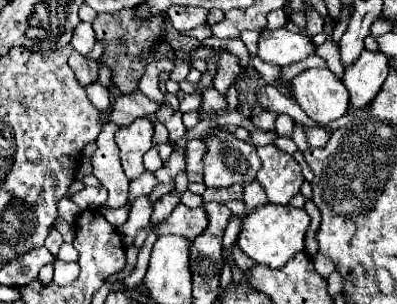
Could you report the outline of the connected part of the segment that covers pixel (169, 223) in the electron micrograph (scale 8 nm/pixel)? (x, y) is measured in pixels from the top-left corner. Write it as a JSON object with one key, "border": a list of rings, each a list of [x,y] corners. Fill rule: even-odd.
{"border":[[[177,204],[177,208],[171,212],[171,216],[163,224],[159,224],[155,228],[155,232],[157,232],[157,236],[177,234],[187,240],[193,240],[199,234],[203,234],[207,224],[209,224],[209,218],[207,218],[203,206],[187,208],[183,204]]]}

